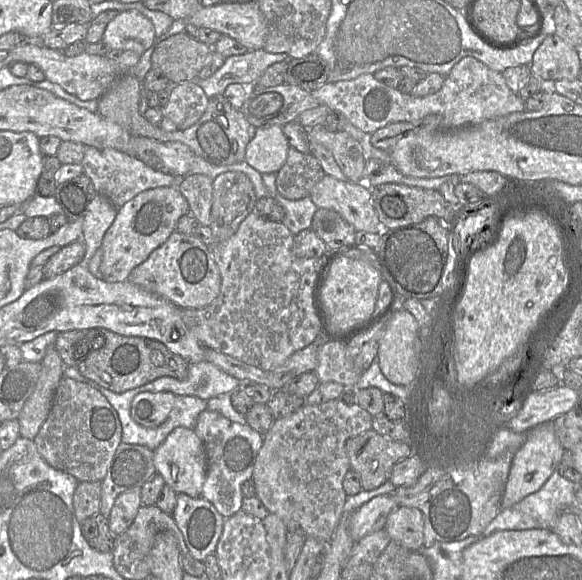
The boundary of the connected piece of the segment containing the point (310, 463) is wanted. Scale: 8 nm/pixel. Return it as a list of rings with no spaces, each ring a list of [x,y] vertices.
[[[334,399],[318,405],[305,404],[289,416],[275,420],[263,435],[263,445],[252,474],[256,496],[269,513],[281,518],[289,531],[300,531],[306,537],[329,541],[345,513],[347,495],[343,479],[351,469],[346,442],[372,429],[372,419],[358,404],[347,405],[341,399]]]

